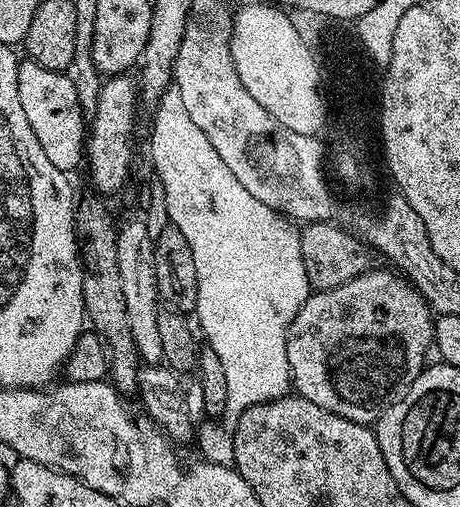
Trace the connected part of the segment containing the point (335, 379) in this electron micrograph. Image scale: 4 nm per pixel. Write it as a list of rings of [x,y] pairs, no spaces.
[[[379,266],[373,267],[361,276],[355,276],[350,282],[346,282],[337,288],[327,290],[316,290],[309,295],[307,302],[298,310],[296,317],[292,319],[292,324],[288,327],[288,341],[286,342],[286,358],[288,359],[288,371],[290,373],[290,384],[299,395],[305,396],[314,406],[325,408],[328,412],[333,412],[336,416],[341,416],[347,420],[353,420],[359,424],[371,425],[380,419],[383,414],[397,398],[403,396],[420,373],[426,367],[428,360],[428,350],[434,344],[434,313],[424,301],[424,295],[413,286],[399,271],[391,270],[387,272]]]

